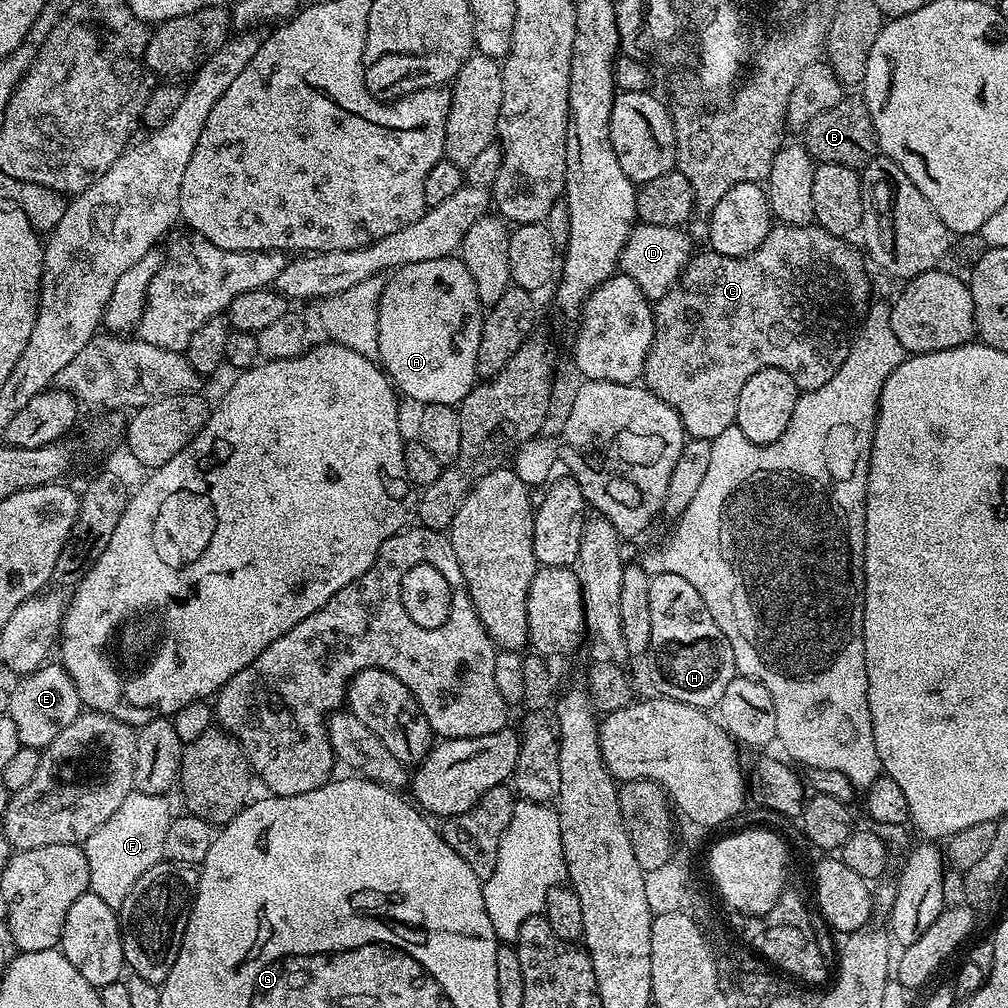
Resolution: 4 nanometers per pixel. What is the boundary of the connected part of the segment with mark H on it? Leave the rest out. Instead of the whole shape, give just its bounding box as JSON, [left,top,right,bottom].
[650,571,736,710]

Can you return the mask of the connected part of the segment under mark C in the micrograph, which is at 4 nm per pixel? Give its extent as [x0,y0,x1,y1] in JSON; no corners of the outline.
[642,222,872,440]

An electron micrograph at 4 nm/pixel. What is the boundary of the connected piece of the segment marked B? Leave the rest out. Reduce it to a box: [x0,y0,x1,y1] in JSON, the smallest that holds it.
[802,94,878,169]

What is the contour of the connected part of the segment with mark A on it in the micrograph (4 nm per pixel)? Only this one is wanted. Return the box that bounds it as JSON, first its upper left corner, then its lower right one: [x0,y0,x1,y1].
[378,255,486,405]

